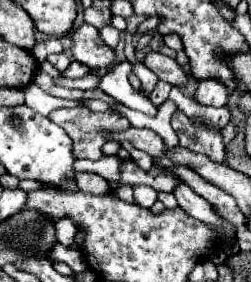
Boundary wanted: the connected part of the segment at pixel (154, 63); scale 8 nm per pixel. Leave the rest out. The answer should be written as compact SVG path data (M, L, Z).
M158 51L146 53L142 61L146 63L146 67L150 67L158 75L160 81L166 81L166 83L170 83L174 87L182 87L182 85L186 85L190 81L190 75L184 73L184 69L176 63L176 59L166 57L166 55L158 53Z

